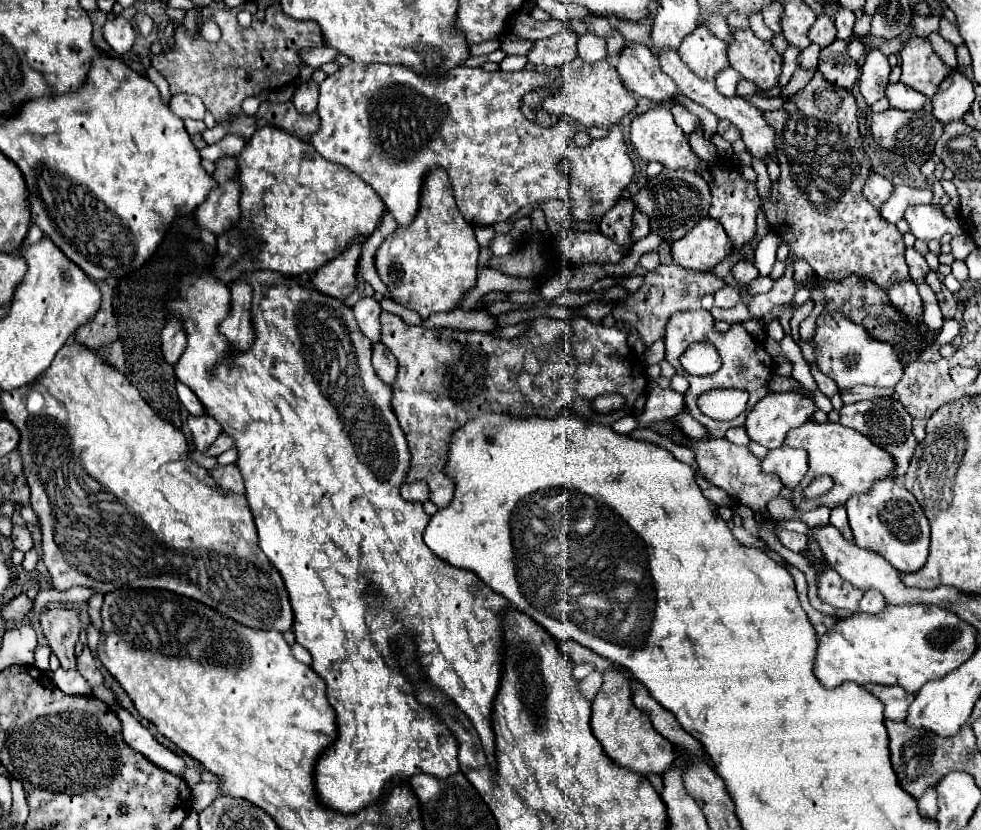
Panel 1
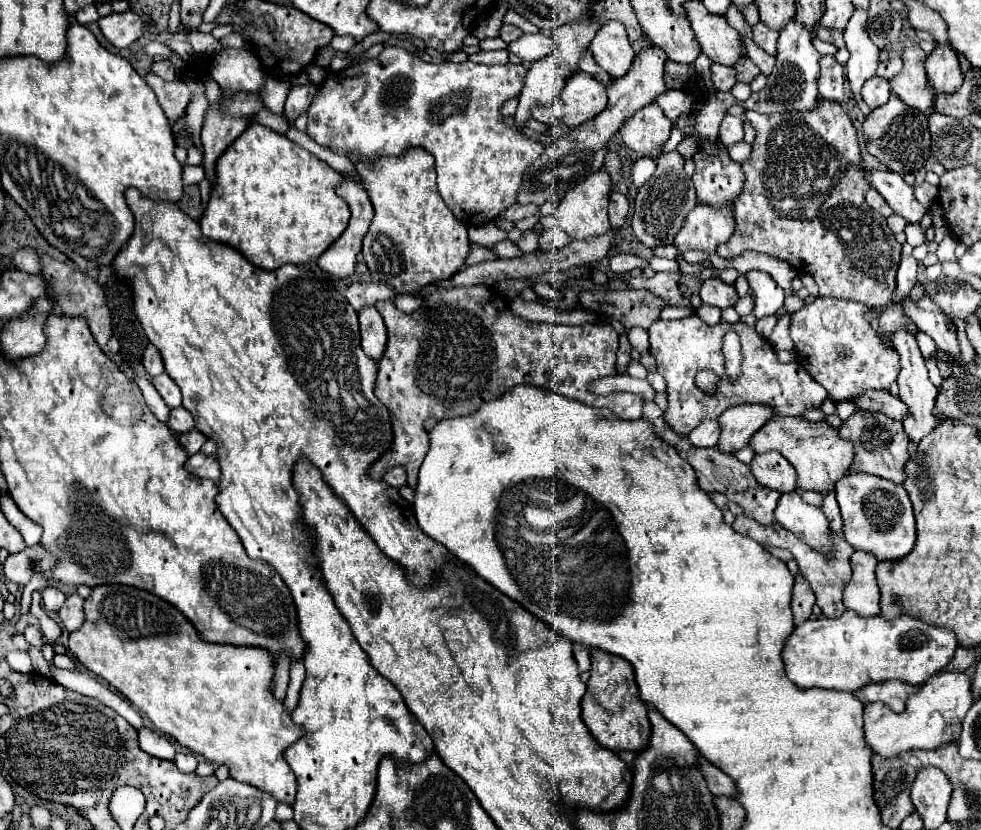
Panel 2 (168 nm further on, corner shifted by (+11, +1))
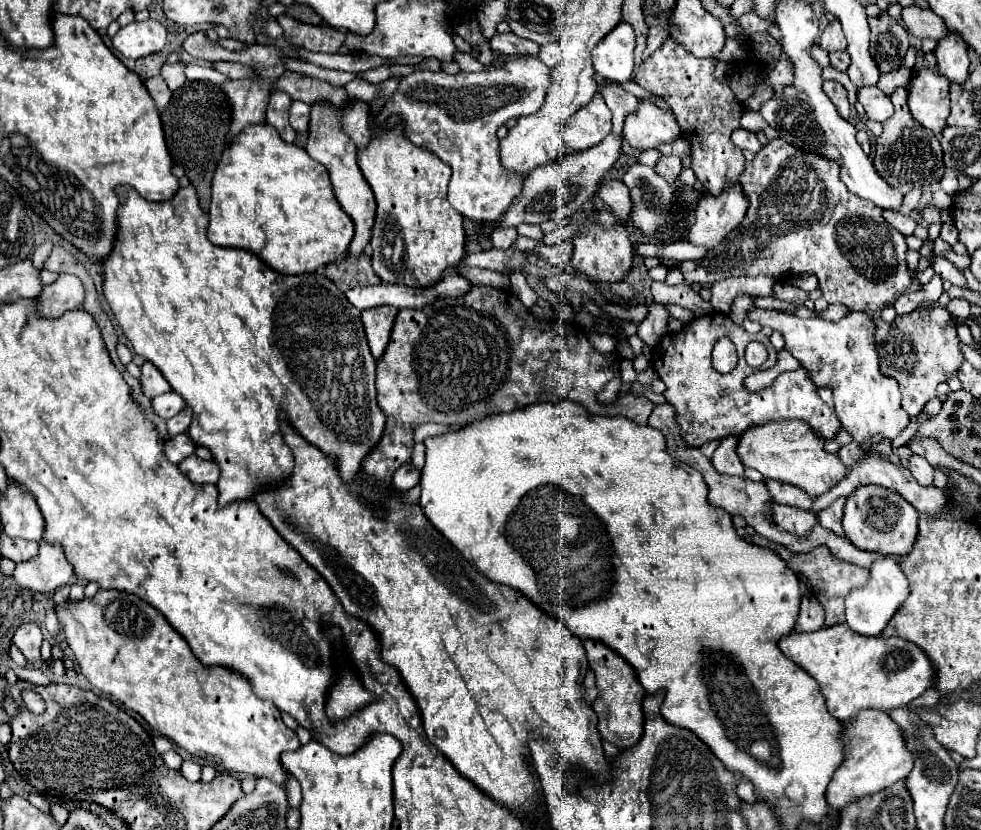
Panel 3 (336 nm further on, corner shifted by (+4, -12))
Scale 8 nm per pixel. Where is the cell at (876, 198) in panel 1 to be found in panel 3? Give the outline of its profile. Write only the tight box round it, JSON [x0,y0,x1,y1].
[884,210,916,236]

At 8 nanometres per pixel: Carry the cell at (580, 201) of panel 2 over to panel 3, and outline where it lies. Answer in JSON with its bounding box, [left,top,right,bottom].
[570,212,632,282]

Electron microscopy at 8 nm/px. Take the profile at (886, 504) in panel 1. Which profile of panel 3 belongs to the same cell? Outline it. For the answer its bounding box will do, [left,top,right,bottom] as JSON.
[842,486,918,558]

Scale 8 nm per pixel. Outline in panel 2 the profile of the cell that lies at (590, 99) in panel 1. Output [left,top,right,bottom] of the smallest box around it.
[531,71,607,129]

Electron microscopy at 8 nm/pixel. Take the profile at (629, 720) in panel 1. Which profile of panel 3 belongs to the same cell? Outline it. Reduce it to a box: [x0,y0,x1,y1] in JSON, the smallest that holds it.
[584,640,646,748]

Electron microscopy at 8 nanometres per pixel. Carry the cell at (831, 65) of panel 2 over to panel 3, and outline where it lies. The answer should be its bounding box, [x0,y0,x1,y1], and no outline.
[822,80,850,118]

